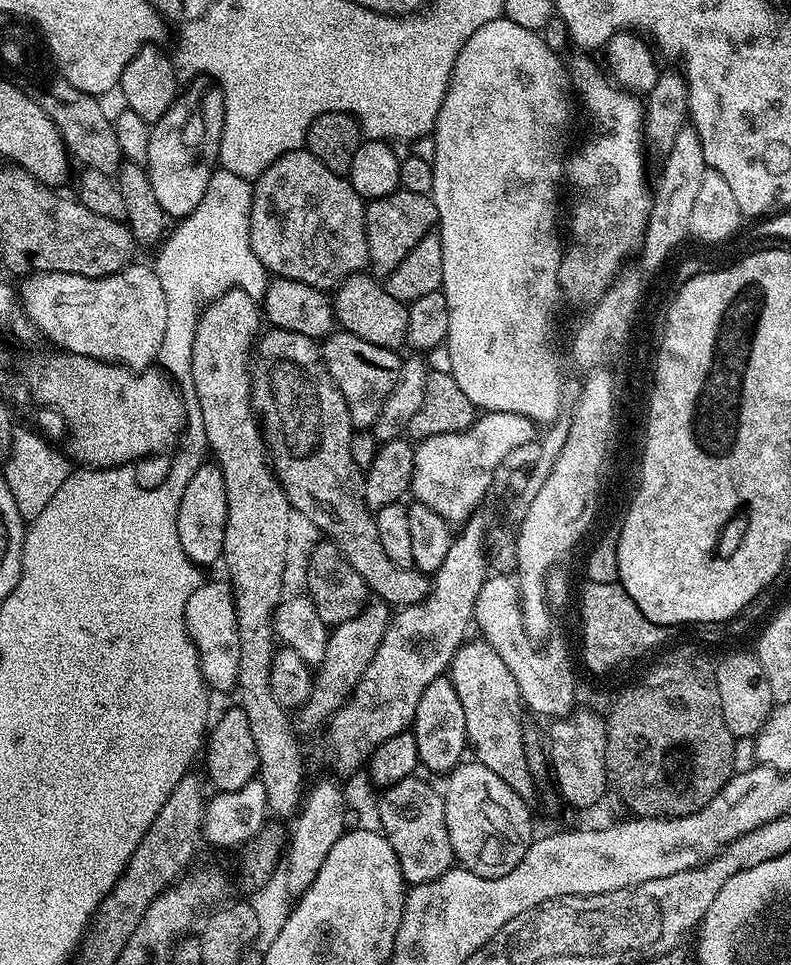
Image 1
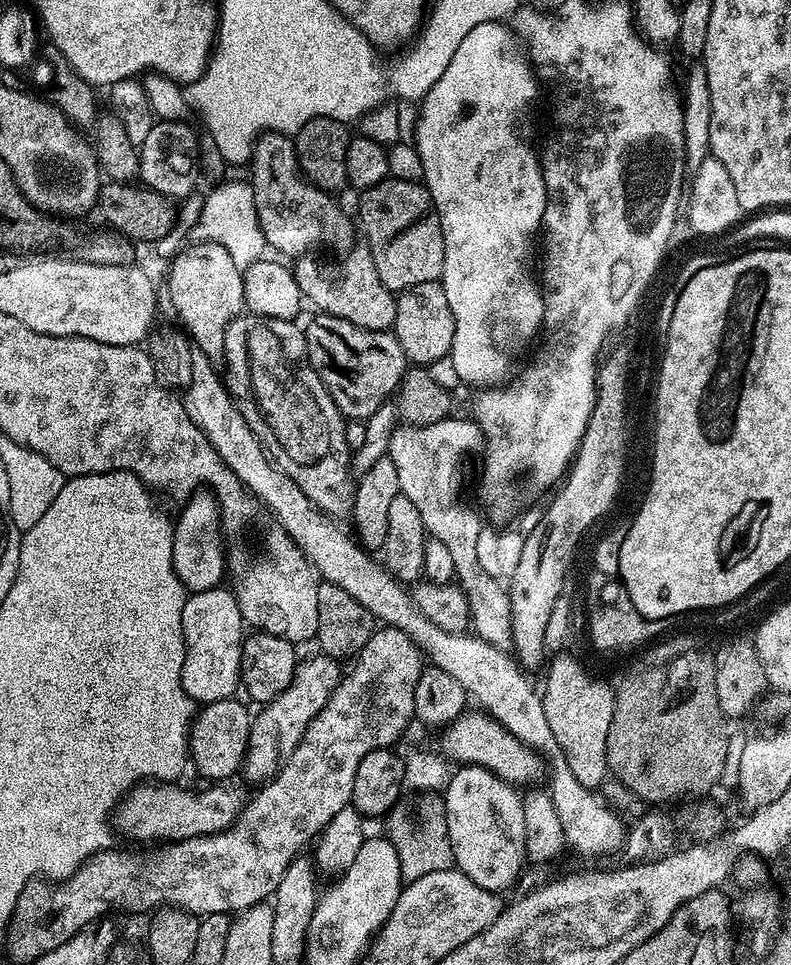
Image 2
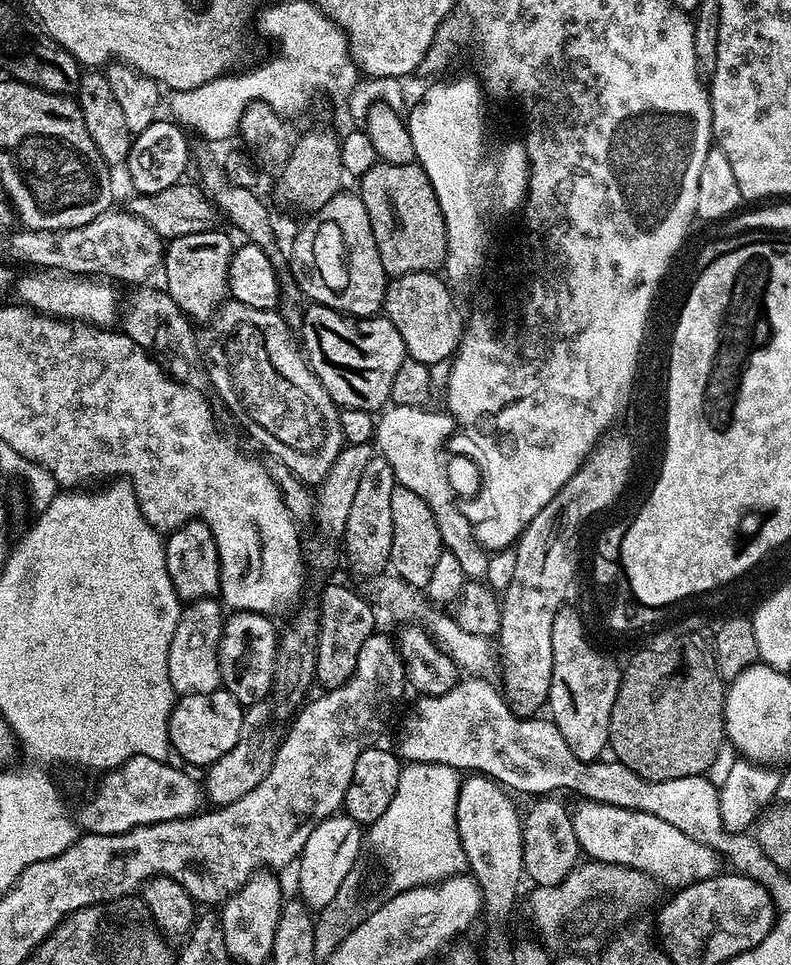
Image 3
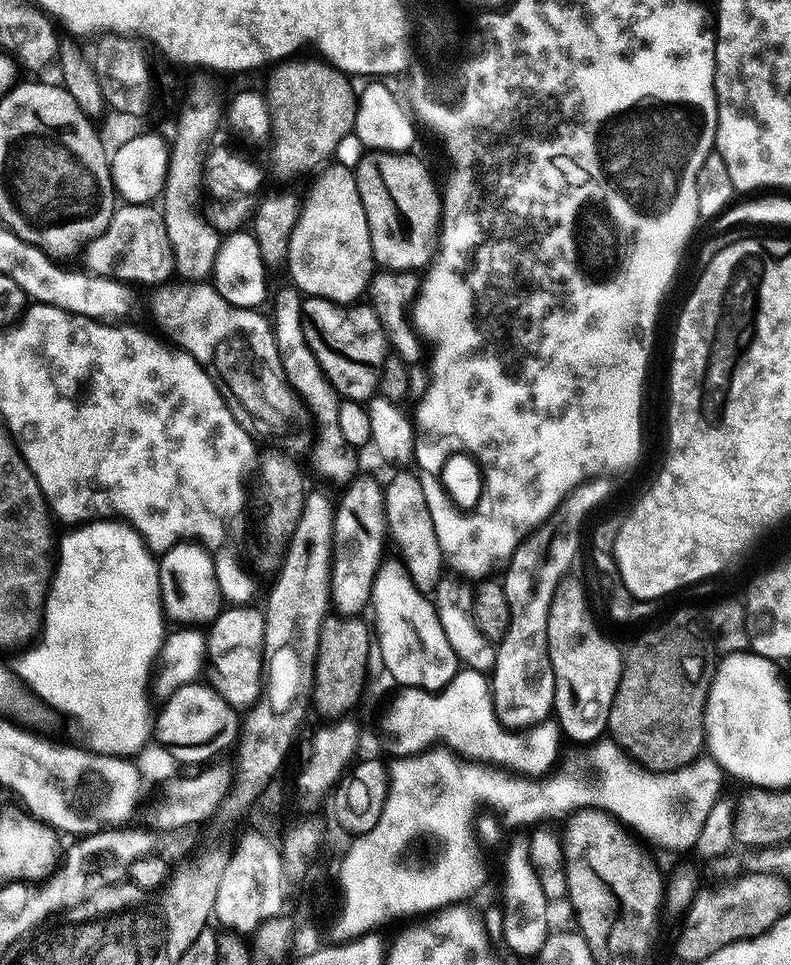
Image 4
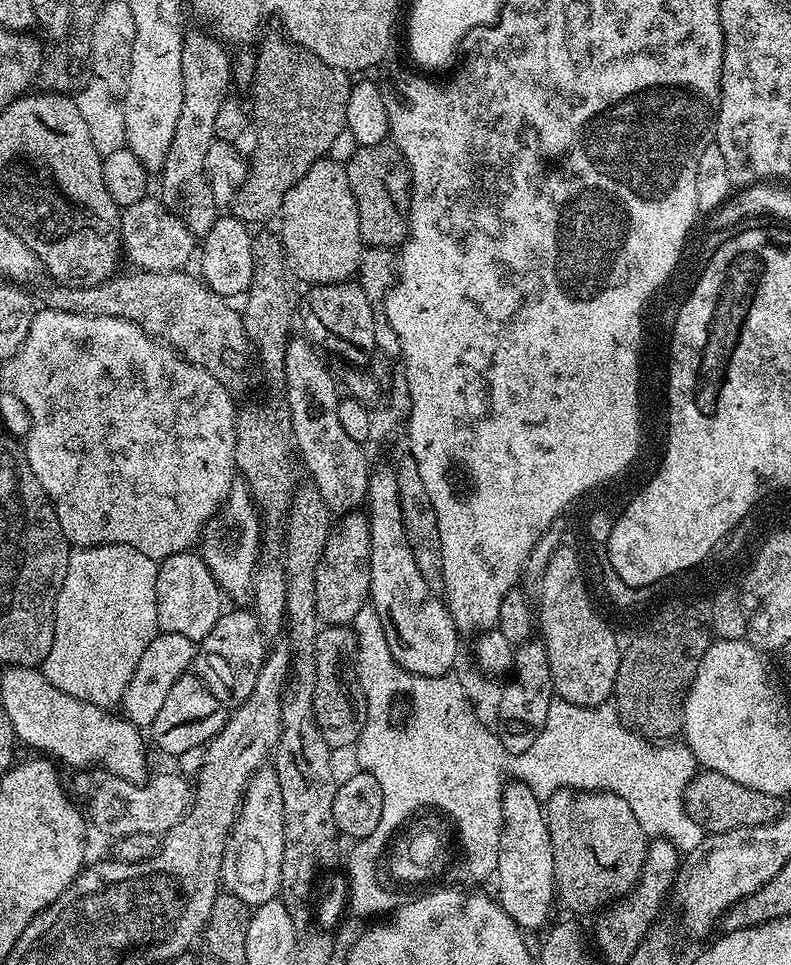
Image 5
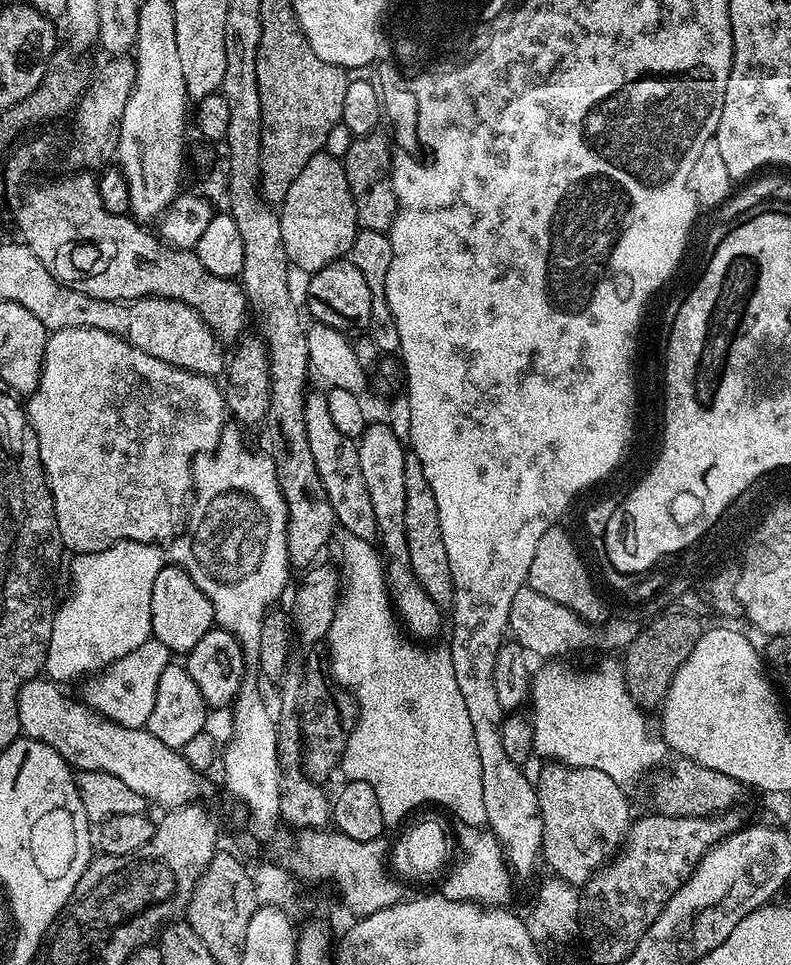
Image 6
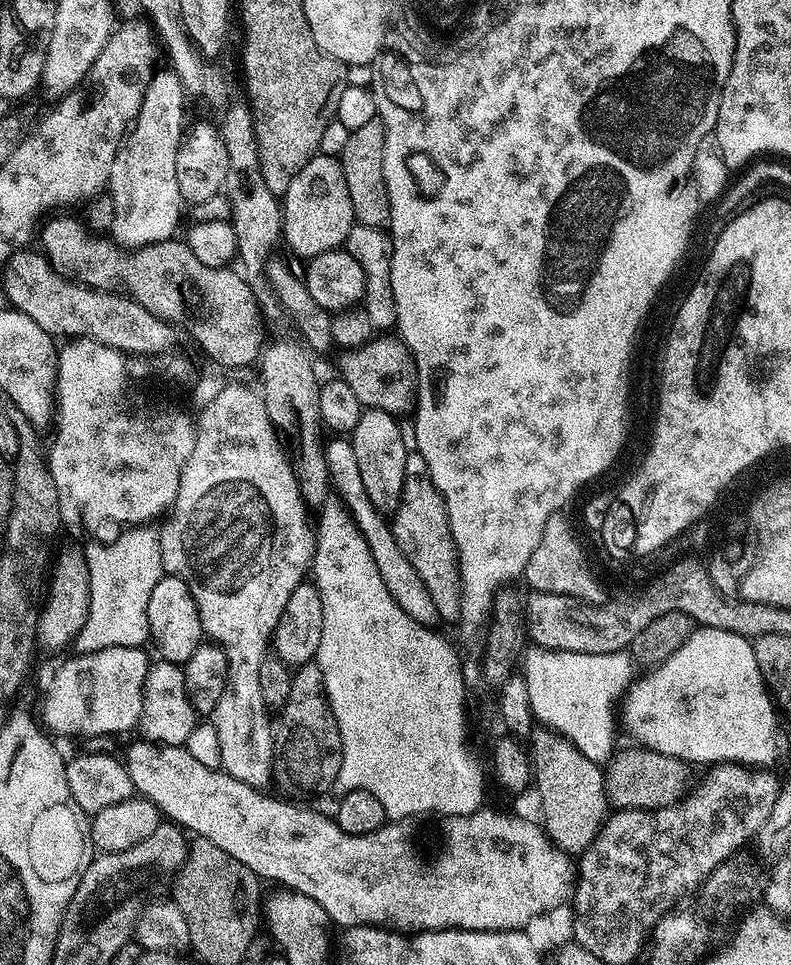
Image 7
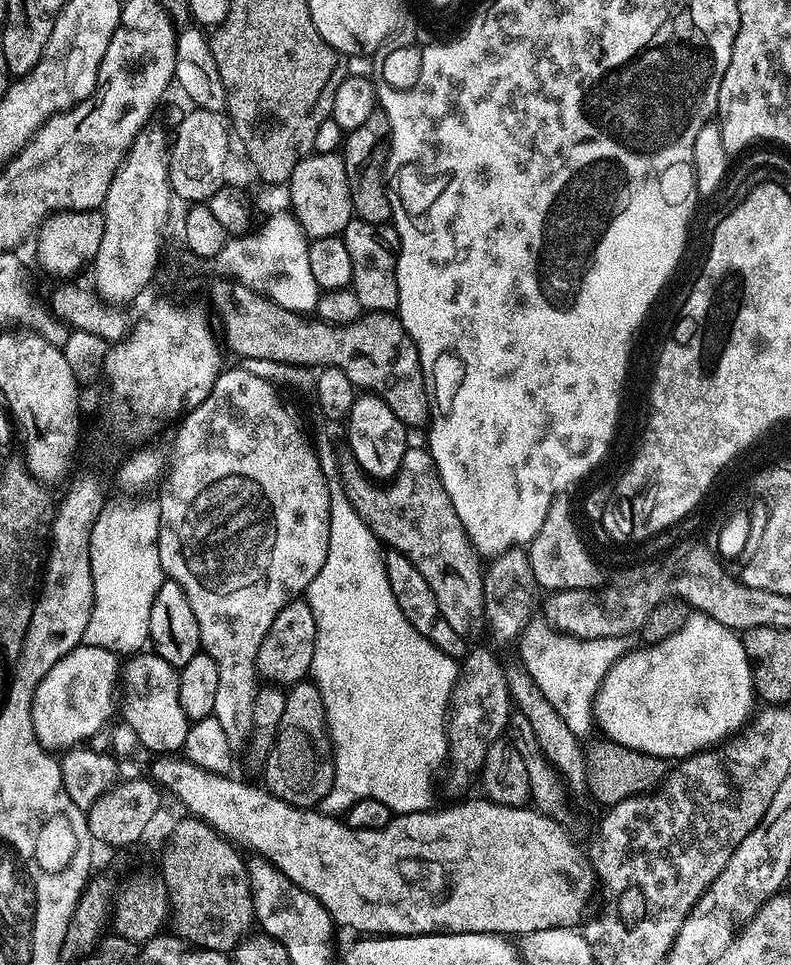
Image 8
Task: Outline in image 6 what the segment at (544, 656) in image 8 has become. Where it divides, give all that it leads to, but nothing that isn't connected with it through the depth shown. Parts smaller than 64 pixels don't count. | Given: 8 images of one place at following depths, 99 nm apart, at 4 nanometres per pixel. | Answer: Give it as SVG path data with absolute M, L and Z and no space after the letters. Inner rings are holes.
M619 663L604 664L593 672L544 668L531 677L530 692L534 700L536 696L534 752L537 757L545 756L545 761L602 770L614 782L629 786L669 759L668 745L653 729L653 733L648 729L645 713L630 698Z

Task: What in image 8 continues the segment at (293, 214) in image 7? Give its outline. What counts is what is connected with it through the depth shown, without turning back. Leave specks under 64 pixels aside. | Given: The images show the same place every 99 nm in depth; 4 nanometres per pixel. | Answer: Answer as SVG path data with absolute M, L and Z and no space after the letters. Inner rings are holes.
M336 152L313 154L298 162L298 166L294 166L294 174L288 180L286 191L288 200L292 203L292 215L302 226L304 235L312 240L341 235L344 227L354 218L344 158Z

